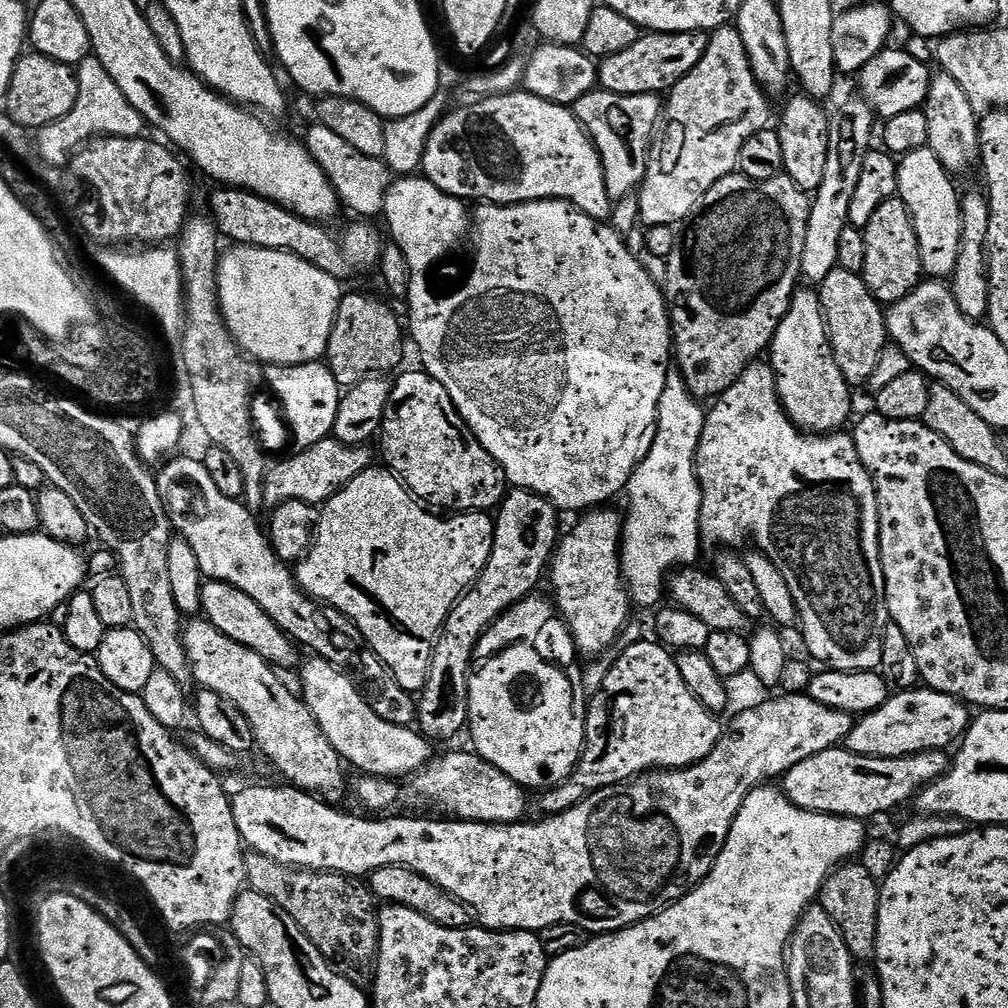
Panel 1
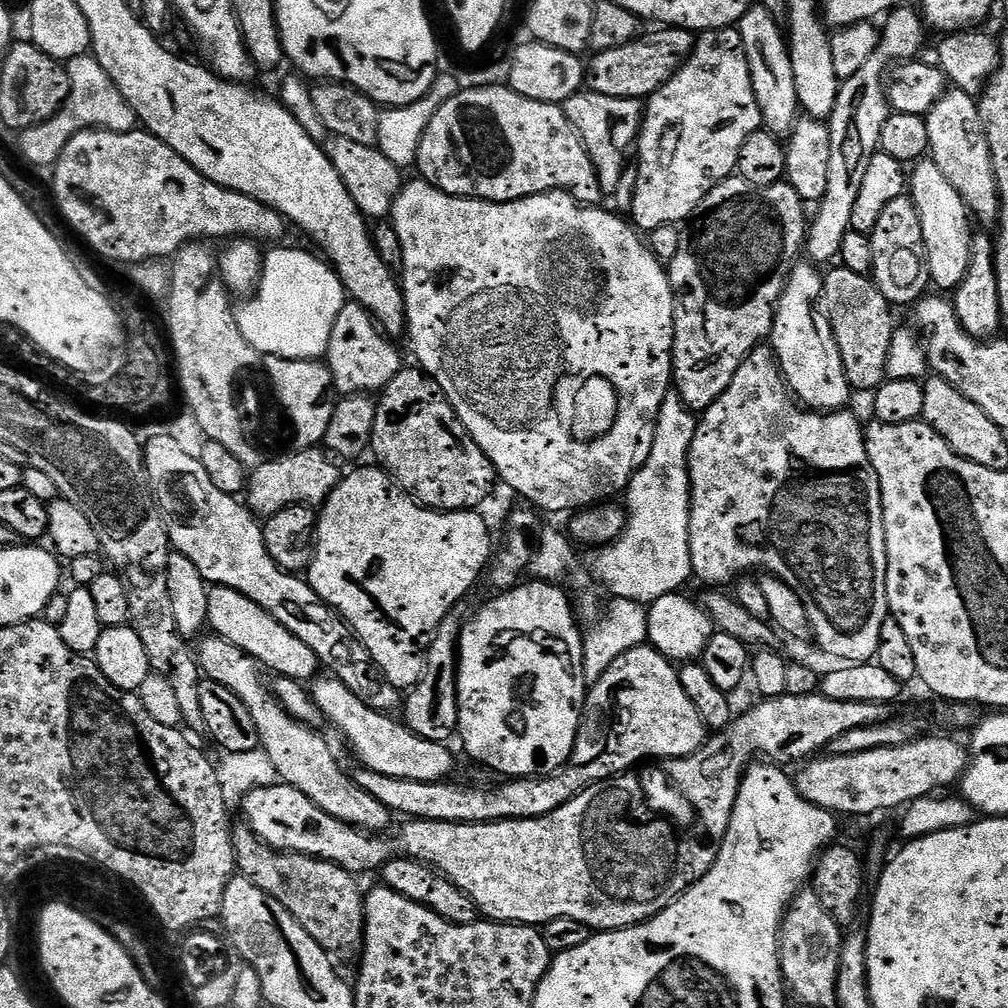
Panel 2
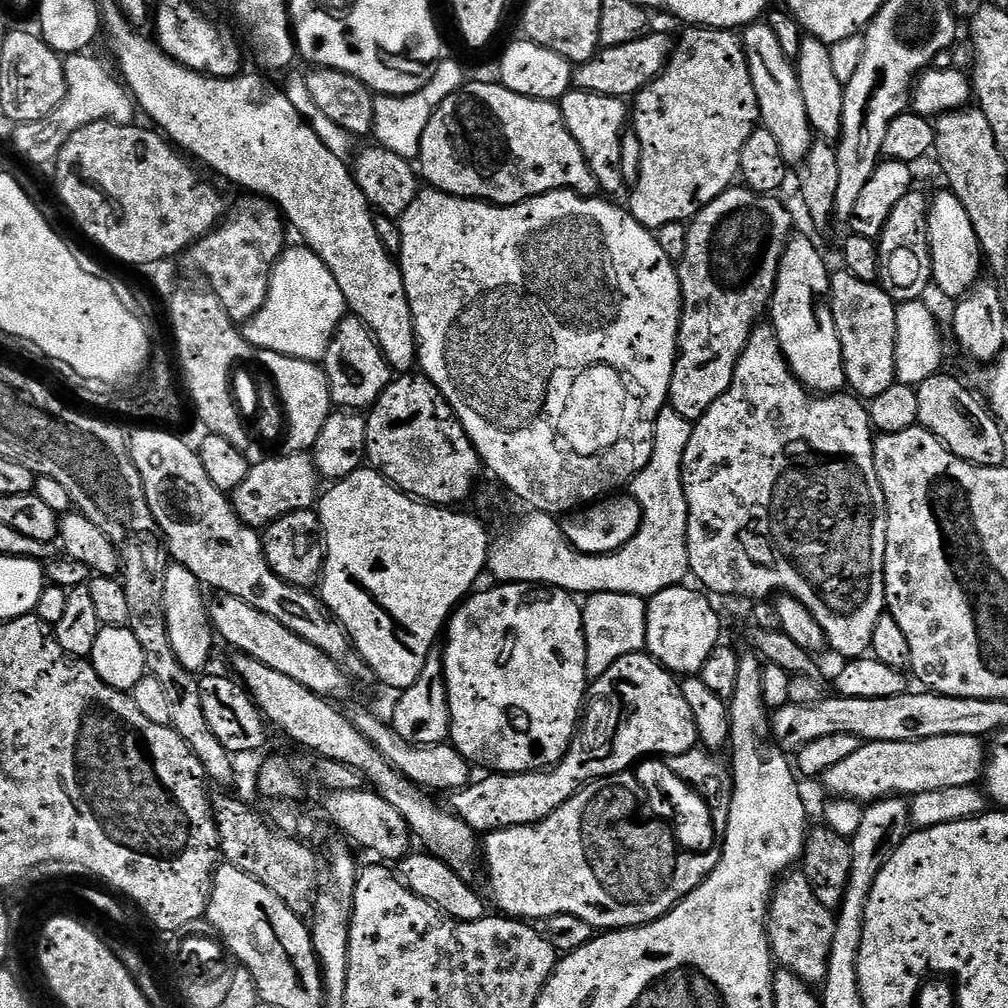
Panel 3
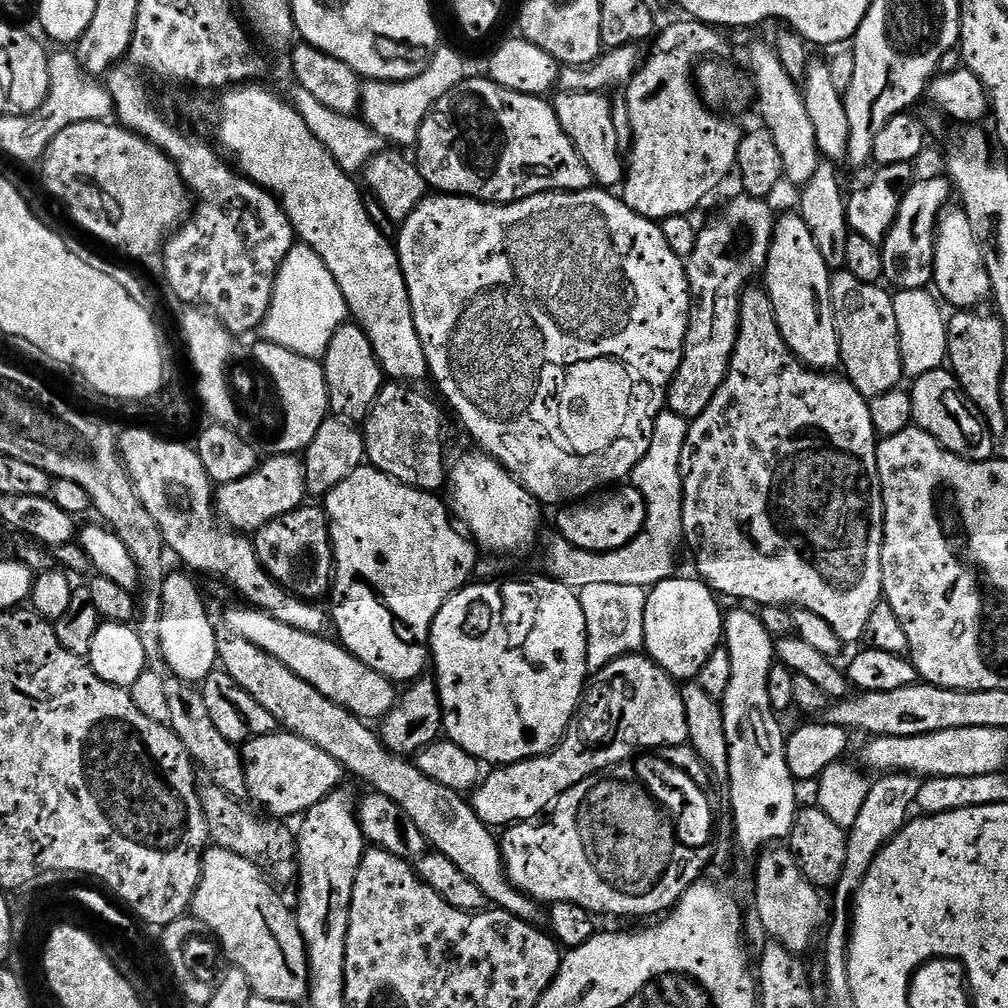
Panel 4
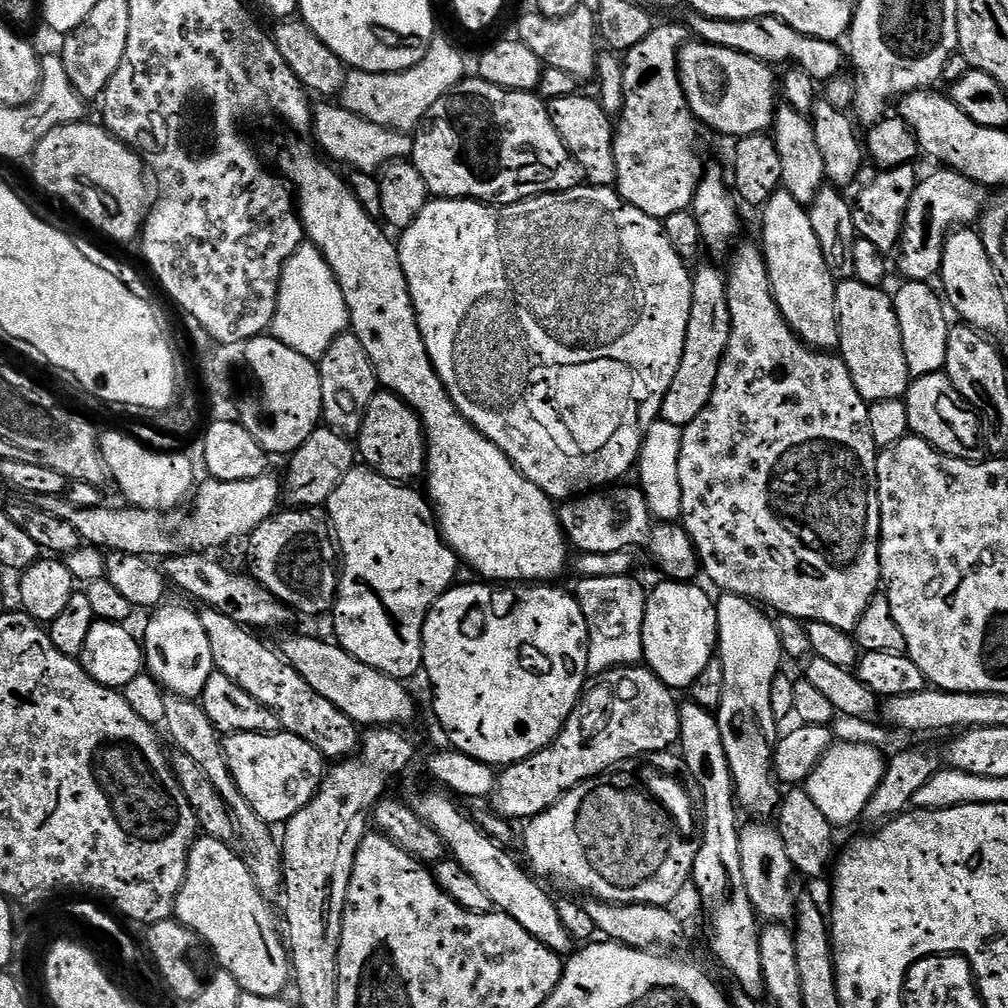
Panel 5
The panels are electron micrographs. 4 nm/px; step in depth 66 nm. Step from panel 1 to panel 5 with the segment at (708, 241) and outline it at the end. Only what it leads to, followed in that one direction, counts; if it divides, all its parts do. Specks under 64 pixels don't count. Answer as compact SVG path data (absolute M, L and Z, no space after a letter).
M716 268L695 269L692 278L690 322L686 326L682 362L678 362L674 382L670 382L670 390L666 390L659 419L670 422L670 426L684 428L690 422L694 422L698 414L702 414L706 402L710 402L710 394L714 394L714 382L718 378L720 363L730 342L731 325L728 282L725 273L721 269L719 272Z

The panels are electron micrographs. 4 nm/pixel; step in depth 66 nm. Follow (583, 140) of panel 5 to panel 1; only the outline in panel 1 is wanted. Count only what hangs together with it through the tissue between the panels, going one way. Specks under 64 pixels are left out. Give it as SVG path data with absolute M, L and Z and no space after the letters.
M593 90L582 94L576 104L571 105L573 114L594 142L598 154L602 158L602 170L606 174L606 190L613 202L635 193L644 183L648 173L648 163L652 153L652 141L657 139L658 125L662 120L662 100L659 95L650 94L614 94L603 90Z

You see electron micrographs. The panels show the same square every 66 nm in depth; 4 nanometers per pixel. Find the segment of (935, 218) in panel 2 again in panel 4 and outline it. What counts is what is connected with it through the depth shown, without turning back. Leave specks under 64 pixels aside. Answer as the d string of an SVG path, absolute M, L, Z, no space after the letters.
M963 210L952 211L945 211L941 215L936 229L936 257L932 267L934 288L945 305L953 304L951 307L956 310L976 310L983 305L980 303L984 299L987 301L991 297L990 274L986 270L978 238L974 238L970 218L966 218Z

